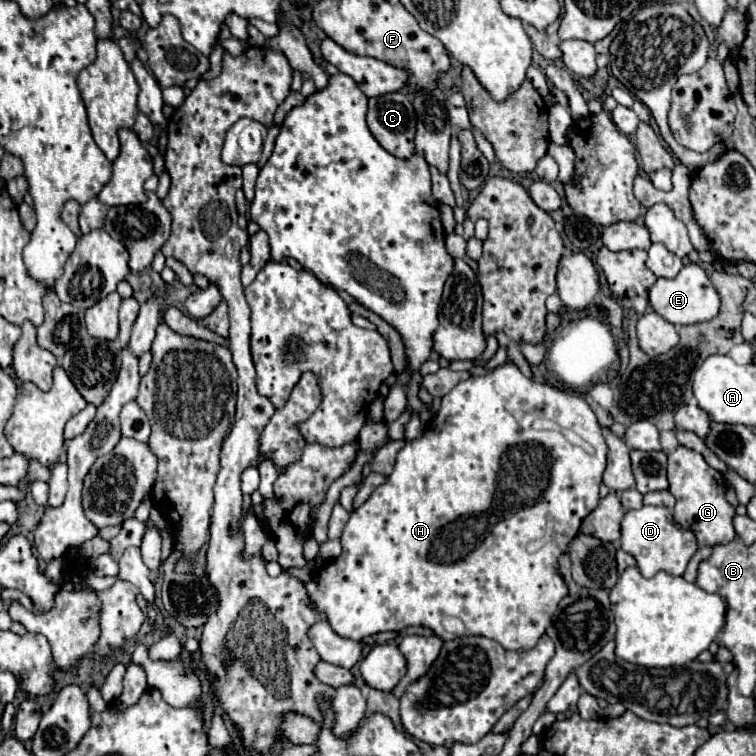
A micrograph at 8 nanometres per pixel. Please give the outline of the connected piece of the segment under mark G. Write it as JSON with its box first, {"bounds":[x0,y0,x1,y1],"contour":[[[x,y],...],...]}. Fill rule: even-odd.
{"bounds":[668,446,736,546],"contour":[[[678,446],[672,454],[668,454],[668,482],[670,482],[668,490],[676,498],[674,520],[680,526],[694,530],[698,538],[698,546],[726,544],[736,536],[732,526],[734,506],[726,500],[724,476],[718,470],[710,468],[702,458],[702,454],[686,446]]]}

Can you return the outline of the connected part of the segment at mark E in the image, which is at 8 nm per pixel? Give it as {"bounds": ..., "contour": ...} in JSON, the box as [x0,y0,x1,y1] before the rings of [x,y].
{"bounds":[650,264,720,326],"contour":[[[688,264],[680,270],[676,278],[656,280],[656,284],[650,288],[650,304],[656,314],[660,314],[662,318],[666,318],[676,326],[682,326],[682,324],[708,322],[710,318],[716,318],[720,310],[720,296],[712,286],[708,274],[698,264]]]}

